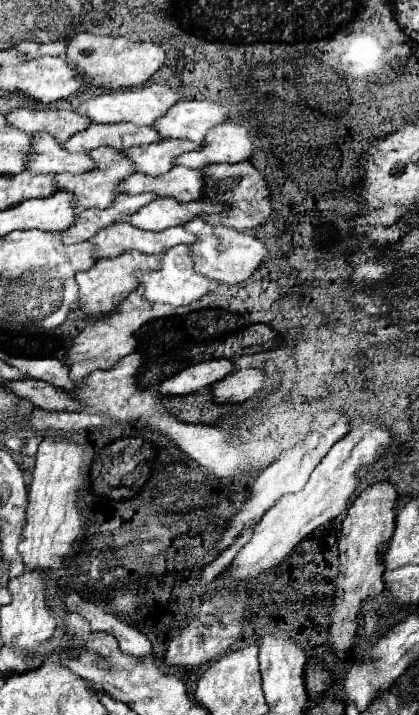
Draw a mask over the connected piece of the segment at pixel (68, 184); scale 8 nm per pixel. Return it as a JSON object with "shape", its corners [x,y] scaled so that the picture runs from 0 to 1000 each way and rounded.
{"shape":[[[241,206],[241,208],[222,208],[212,211],[212,220],[227,225],[227,236],[222,239],[203,239],[203,242],[189,242],[189,245],[165,245],[165,242],[146,242],[146,245],[131,245],[131,259],[136,264],[150,264],[150,267],[165,267],[174,270],[179,276],[179,287],[184,292],[212,292],[212,290],[236,290],[236,292],[251,292],[265,287],[274,270],[270,264],[279,264],[279,259],[317,242],[317,231],[308,231],[308,222],[279,211],[279,208],[265,208],[265,206]]]}

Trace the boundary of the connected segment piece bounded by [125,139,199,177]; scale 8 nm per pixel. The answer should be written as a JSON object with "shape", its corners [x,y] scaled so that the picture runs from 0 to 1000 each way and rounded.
{"shape":[[[375,197],[360,203],[332,203],[298,208],[298,217],[317,225],[327,242],[346,245],[389,245],[413,234],[413,222],[427,220],[437,211],[470,208],[475,203],[461,203],[456,197]]]}

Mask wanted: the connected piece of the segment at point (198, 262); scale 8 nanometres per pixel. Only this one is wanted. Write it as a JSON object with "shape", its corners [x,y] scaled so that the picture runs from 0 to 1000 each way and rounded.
{"shape":[[[465,303],[461,309],[446,309],[437,317],[470,331],[470,337],[461,343],[451,343],[465,379],[484,387],[499,387],[499,390],[537,396],[537,399],[561,399],[561,396],[585,393],[628,368],[628,359],[642,354],[632,340],[623,334],[604,331],[599,326],[561,323],[561,320],[527,317],[527,315],[513,317],[475,303]]]}

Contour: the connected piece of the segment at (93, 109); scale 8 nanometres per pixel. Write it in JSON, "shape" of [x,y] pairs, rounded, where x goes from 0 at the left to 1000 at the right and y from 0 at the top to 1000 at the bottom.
{"shape":[[[360,116],[360,119],[341,119],[341,122],[322,122],[322,124],[284,124],[284,127],[260,127],[260,130],[241,130],[203,144],[193,144],[179,155],[193,164],[217,166],[217,172],[289,172],[289,169],[308,169],[327,178],[341,175],[365,175],[365,169],[384,166],[408,147],[418,147],[432,138],[432,133],[422,127],[413,127],[408,122],[379,119],[379,116]]]}

